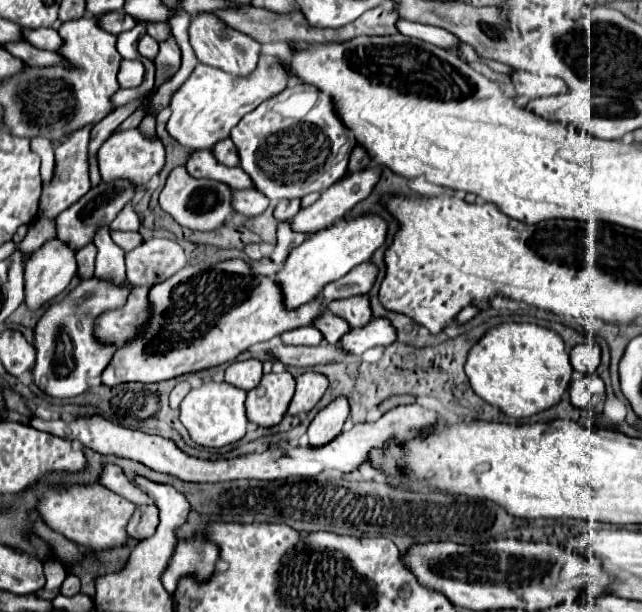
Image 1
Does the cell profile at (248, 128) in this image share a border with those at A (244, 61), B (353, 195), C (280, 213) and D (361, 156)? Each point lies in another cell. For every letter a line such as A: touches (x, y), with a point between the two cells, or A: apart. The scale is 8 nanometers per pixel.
A: apart
B: touches (332, 184)
C: touches (288, 199)
D: touches (348, 160)

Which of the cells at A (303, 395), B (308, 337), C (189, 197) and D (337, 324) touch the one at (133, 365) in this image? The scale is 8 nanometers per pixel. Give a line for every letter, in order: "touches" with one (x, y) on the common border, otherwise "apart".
A: apart
B: touches (295, 329)
C: apart
D: touches (316, 316)

